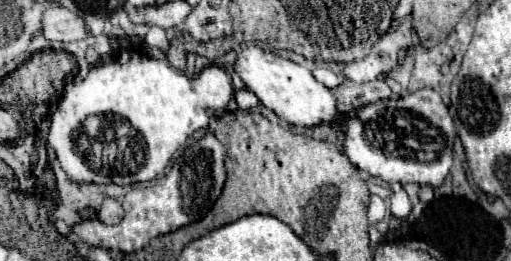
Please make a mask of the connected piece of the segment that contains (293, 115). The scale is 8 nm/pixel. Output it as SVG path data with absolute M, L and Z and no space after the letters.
M246 47L242 53L238 53L234 71L240 75L246 89L252 91L266 109L272 109L282 121L290 125L314 127L322 121L342 121L342 115L336 111L336 99L330 89L318 83L306 67L296 65L290 59L284 59L260 47Z

